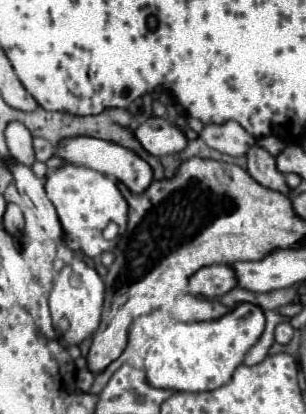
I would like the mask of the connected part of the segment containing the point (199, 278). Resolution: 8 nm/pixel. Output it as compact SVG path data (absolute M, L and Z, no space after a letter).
M229 265L203 267L187 283L187 291L191 295L203 295L203 297L221 297L233 287L237 287L237 275Z

